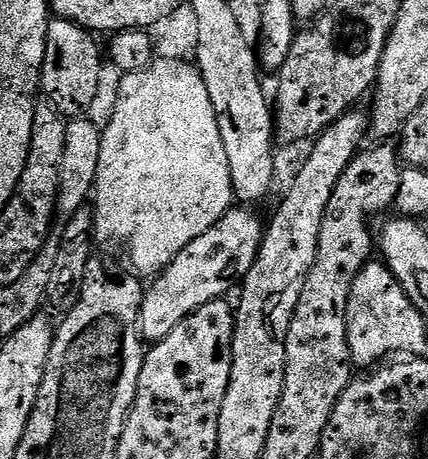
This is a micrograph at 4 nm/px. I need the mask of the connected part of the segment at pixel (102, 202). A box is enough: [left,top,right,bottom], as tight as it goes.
[90,59,234,275]

